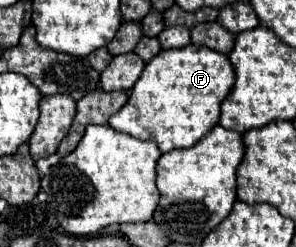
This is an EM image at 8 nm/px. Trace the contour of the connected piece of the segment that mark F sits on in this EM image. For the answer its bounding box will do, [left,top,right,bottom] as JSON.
[110,45,234,151]

